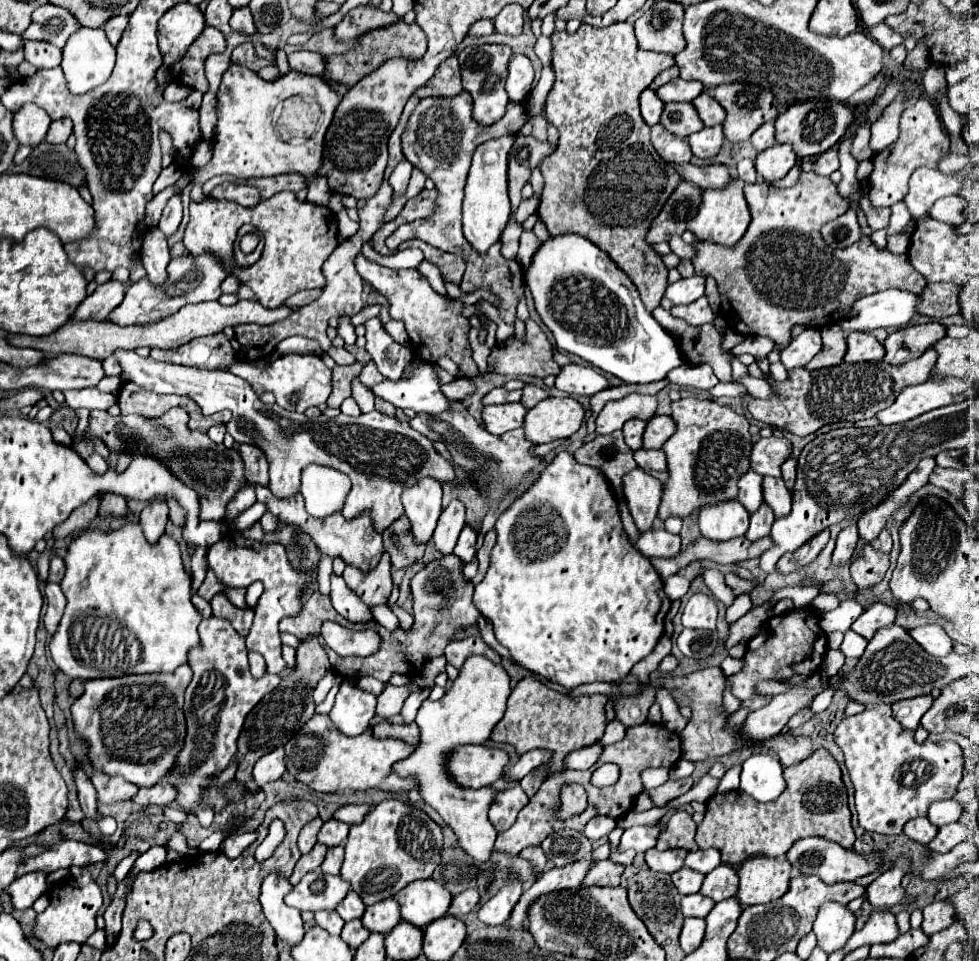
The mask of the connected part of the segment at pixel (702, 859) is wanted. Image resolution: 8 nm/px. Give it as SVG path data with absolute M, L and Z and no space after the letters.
M707 848L707 850L697 850L697 852L689 852L685 858L685 866L691 870L697 870L701 874L709 874L713 868L717 868L721 864L721 854L715 848Z

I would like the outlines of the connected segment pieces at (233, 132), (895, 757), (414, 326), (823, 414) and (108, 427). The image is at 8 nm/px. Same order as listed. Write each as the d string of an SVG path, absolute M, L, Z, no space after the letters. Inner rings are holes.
M231 66L225 74L223 74L223 82L219 86L219 92L217 92L217 114L219 114L219 122L217 122L217 128L215 128L215 140L213 140L213 158L193 174L193 189L190 193L191 202L200 202L205 198L202 192L203 182L217 176L217 174L233 174L237 178L259 178L259 176L277 176L277 174L289 174L289 172L299 172L303 174L307 180L311 180L309 184L309 192L311 192L311 202L313 204L323 204L327 206L329 204L329 198L331 198L331 192L327 188L327 182L323 178L317 178L313 176L317 172L317 166L321 164L321 154L323 154L323 138L325 138L325 132L331 124L331 118L335 114L335 108L339 106L341 102L341 96L331 90L321 78L317 76L301 74L300 72L289 72L279 80L275 82L265 82L263 78L259 78L255 72L243 68L243 66ZM291 96L303 96L305 102L317 102L317 106L321 108L321 122L317 126L317 130L307 138L303 140L301 144L289 144L281 138L281 134L277 132L275 128L275 120L273 118L280 118L283 110L283 103L287 98Z
M869 706L857 716L843 718L835 732L835 742L845 754L845 766L855 786L855 806L861 828L877 834L901 834L903 826L917 816L925 816L927 808L937 800L947 800L955 794L963 778L963 750L955 742L931 742L917 744L911 730L905 730L895 718L891 718L891 706Z
M357 254L355 268L363 280L367 280L375 290L379 290L389 304L389 314L393 320L401 320L405 324L405 330L409 334L409 340L413 342L413 354L425 362L437 362L441 356L449 356L453 362L457 362L459 370L477 376L479 370L475 362L471 360L471 348L467 342L469 332L469 320L459 314L461 302L443 298L437 292L431 290L425 276L421 276L417 270L391 270L381 264L369 262L363 254Z
M935 348L925 350L923 356L905 362L901 366L889 366L887 362L865 362L865 364L837 364L821 370L805 370L795 368L789 370L789 378L785 382L777 382L771 374L765 380L771 386L771 396L767 400L751 398L747 402L749 414L769 426L787 430L797 436L807 436L817 432L819 428L833 422L859 422L865 418L873 418L883 408L891 406L899 392L905 386L921 384L931 376L931 370L937 362Z
M171 408L159 418L113 418L109 412L93 410L89 416L91 434L99 436L111 452L121 454L147 454L157 458L169 468L173 476L183 480L185 486L193 486L199 496L199 518L221 522L227 502L243 486L243 466L237 458L237 450L227 450L223 444L215 444L207 434L187 428L189 414L183 408Z

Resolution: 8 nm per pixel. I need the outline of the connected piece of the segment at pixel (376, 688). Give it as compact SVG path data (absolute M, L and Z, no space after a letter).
M365 676L358 679L356 686L362 690L374 694L375 696L378 696L384 690L386 684L371 676Z

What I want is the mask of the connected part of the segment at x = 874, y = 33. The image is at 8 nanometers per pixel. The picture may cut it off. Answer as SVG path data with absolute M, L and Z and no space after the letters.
M877 24L877 26L869 28L869 34L871 34L873 40L877 40L883 48L889 48L889 50L891 50L893 46L903 44L903 38L897 36L897 34L893 34L893 30L889 30L885 24Z

